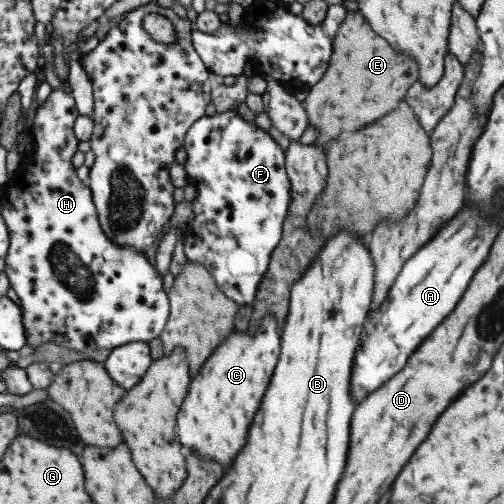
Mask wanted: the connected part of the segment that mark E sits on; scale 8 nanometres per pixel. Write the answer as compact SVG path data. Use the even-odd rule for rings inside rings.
M347 11L333 35L332 54L323 76L311 87L307 88L307 95L302 101L307 113L308 126L317 131L313 145L324 148L328 140L335 139L339 134L356 131L364 125L371 124L384 114L391 112L404 98L404 92L410 84L417 80L418 68L413 58L395 52L385 40L381 38L365 22L365 17L357 11Z

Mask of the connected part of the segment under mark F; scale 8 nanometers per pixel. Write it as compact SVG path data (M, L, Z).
M233 109L220 113L216 112L211 116L203 115L200 119L195 120L185 133L182 147L185 149L185 162L182 165L185 169L186 179L197 193L197 196L195 196L192 201L193 219L181 230L185 259L191 262L198 262L199 265L205 267L209 271L210 276L213 277L216 287L234 303L237 303L239 306L245 304L252 306L257 285L267 270L267 263L269 262L271 251L276 247L276 244L281 238L283 219L287 214L289 206L289 188L291 188L291 186L284 167L284 150L281 150L281 147L271 138L271 135L267 131L263 131L257 127L253 121L245 121L237 111Z

